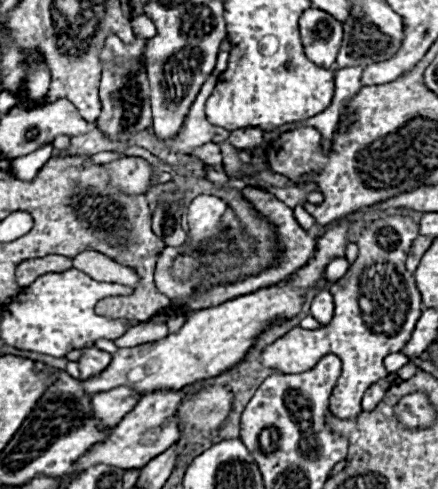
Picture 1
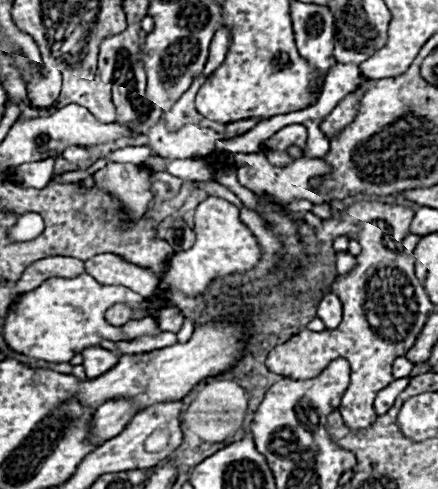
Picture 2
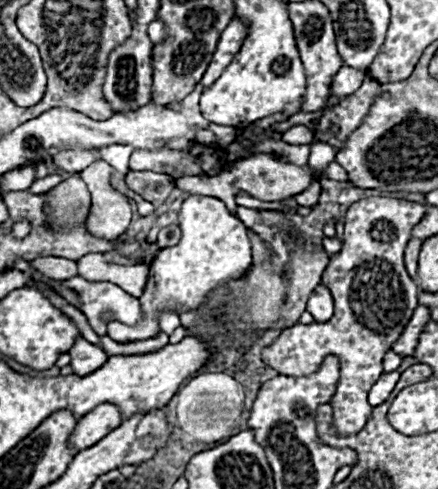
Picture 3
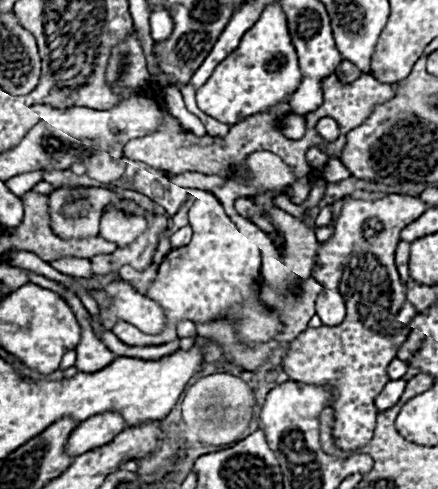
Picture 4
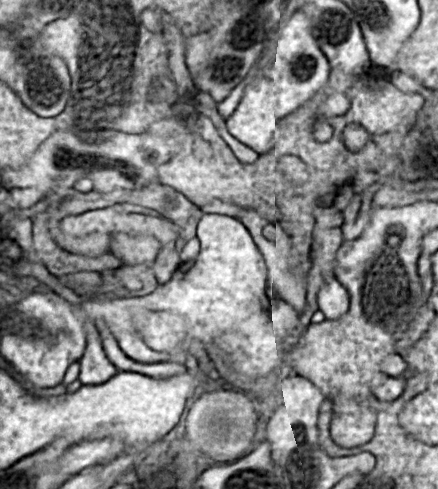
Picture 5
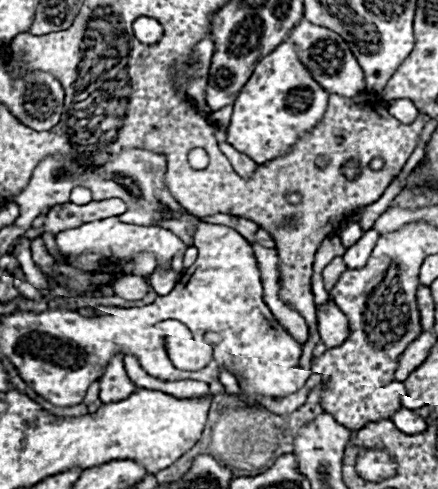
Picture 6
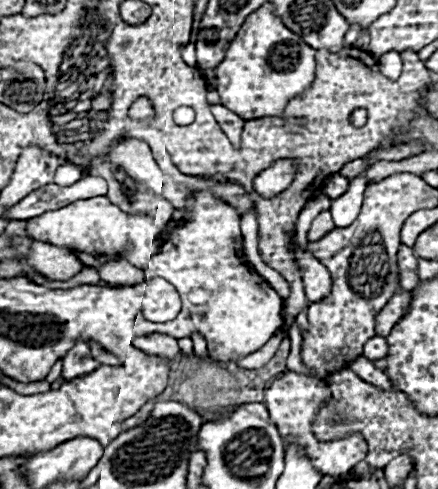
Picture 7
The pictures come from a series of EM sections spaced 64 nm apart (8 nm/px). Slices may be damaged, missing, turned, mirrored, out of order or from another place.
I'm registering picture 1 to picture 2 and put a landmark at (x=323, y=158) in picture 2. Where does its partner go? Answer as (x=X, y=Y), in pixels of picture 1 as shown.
(x=332, y=163)

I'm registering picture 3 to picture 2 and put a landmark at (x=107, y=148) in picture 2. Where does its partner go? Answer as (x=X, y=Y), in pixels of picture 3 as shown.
(x=94, y=147)

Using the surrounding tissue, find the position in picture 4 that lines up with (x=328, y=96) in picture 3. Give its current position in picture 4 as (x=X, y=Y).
(x=324, y=92)

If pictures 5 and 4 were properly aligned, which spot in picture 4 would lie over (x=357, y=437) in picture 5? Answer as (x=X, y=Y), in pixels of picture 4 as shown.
(x=357, y=441)

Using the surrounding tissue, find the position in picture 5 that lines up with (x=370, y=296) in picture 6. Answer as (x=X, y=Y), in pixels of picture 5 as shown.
(x=369, y=266)

